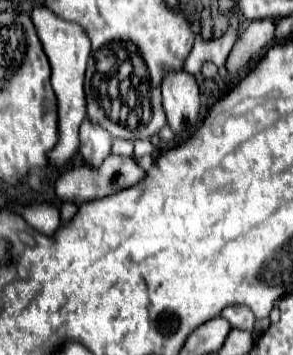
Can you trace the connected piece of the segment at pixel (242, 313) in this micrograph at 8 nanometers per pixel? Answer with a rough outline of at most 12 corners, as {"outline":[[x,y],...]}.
{"outline":[[245,305],[223,309],[231,327],[253,331],[255,315]]}

